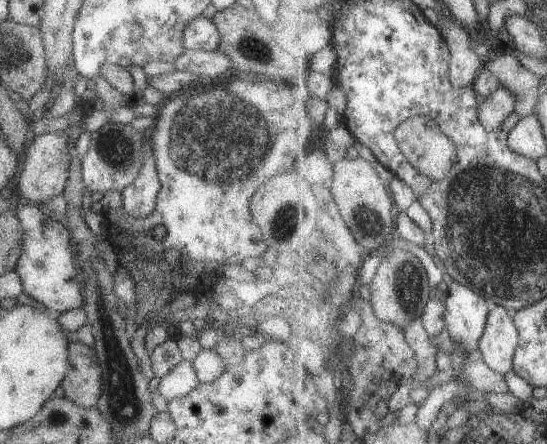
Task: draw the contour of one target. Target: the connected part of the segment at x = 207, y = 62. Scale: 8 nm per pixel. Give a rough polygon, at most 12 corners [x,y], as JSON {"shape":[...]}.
{"shape":[[184,50],[176,70],[216,77],[226,74],[230,58],[218,50]]}

